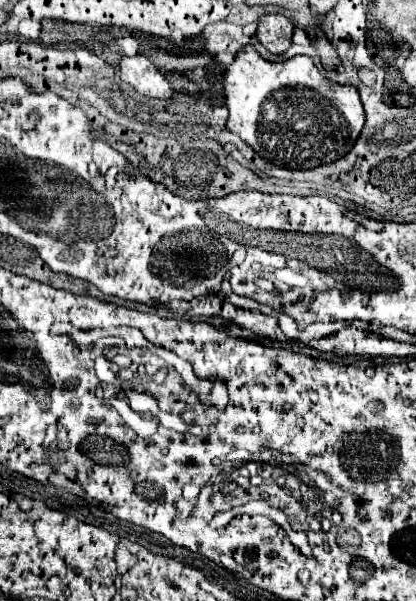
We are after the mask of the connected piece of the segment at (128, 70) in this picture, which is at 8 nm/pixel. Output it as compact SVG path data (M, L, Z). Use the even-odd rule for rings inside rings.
M145 54L121 58L121 80L145 96L169 98L173 94L173 88L165 80L163 72Z

